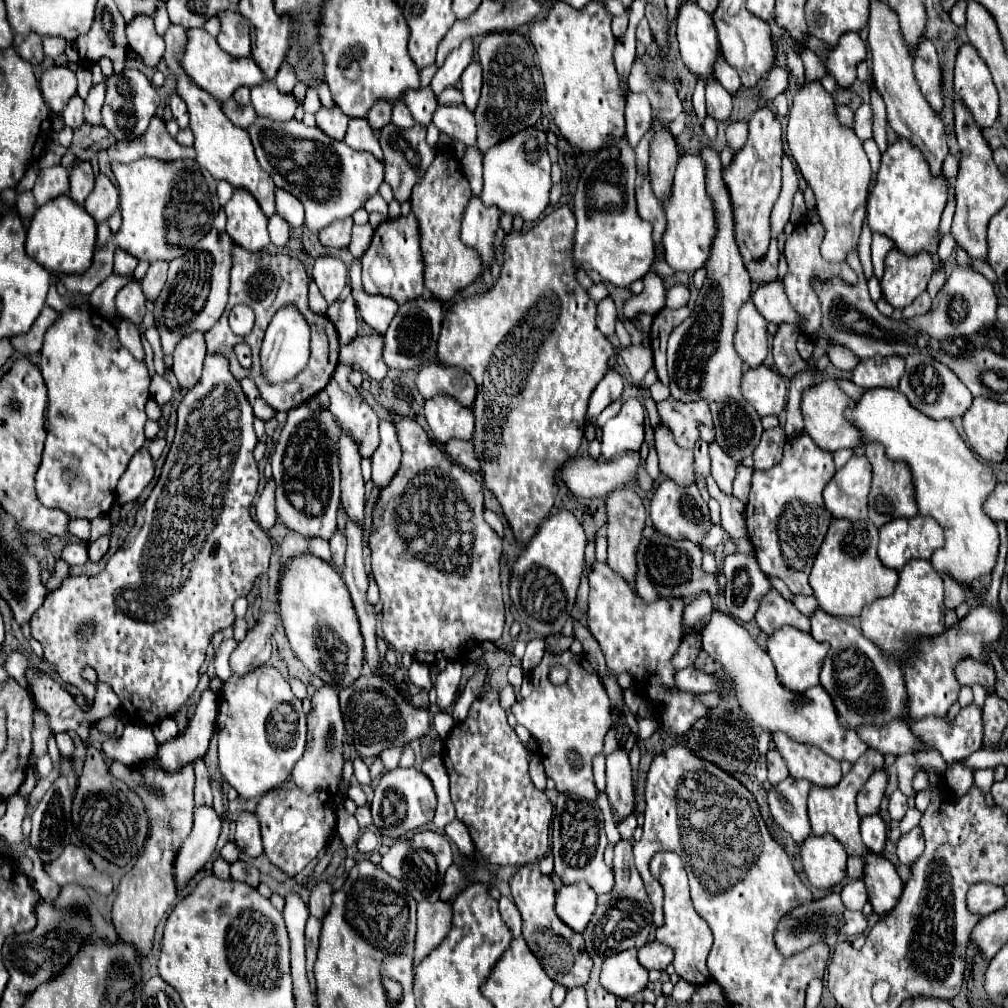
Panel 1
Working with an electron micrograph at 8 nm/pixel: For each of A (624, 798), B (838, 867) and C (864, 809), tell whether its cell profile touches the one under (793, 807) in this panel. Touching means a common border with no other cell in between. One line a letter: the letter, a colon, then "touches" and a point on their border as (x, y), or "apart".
A: apart
B: touches (804, 840)
C: apart

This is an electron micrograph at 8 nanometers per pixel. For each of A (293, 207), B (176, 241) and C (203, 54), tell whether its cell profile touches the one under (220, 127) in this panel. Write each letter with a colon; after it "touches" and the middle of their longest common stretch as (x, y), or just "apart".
A: touches (275, 200)
B: touches (206, 170)
C: touches (187, 74)

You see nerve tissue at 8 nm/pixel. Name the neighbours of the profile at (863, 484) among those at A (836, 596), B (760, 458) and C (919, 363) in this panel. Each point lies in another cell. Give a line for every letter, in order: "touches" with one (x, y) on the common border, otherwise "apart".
A: touches (850, 518)
B: apart
C: apart

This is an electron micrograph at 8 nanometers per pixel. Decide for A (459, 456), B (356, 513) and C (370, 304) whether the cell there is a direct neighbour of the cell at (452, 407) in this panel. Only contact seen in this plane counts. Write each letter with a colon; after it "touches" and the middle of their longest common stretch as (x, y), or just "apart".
A: touches (457, 439)
B: apart
C: apart

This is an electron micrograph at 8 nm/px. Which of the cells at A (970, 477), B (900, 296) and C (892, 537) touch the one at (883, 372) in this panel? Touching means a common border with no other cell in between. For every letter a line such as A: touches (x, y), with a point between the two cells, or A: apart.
A: touches (882, 387)
B: apart
C: apart

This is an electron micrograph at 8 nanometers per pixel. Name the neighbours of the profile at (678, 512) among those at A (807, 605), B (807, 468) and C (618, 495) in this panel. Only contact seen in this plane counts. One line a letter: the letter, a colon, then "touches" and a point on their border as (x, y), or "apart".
A: apart
B: apart
C: touches (646, 513)

